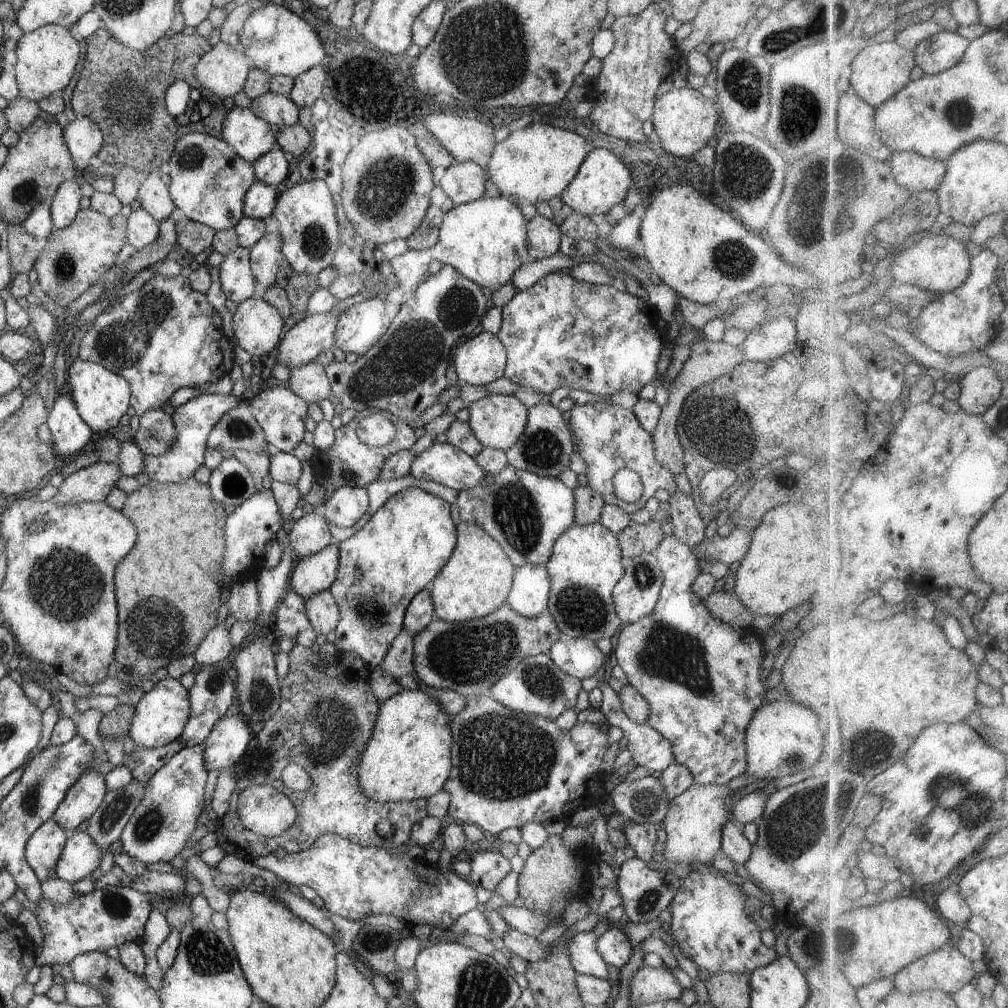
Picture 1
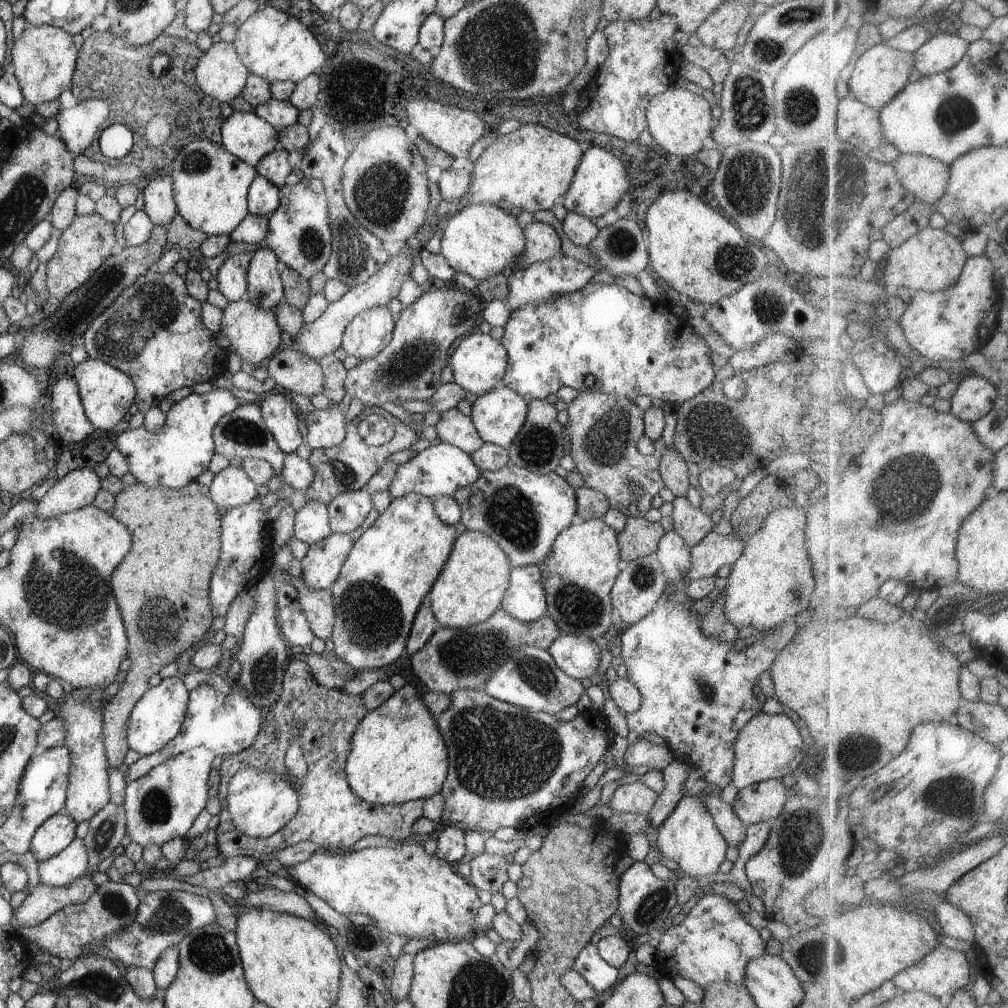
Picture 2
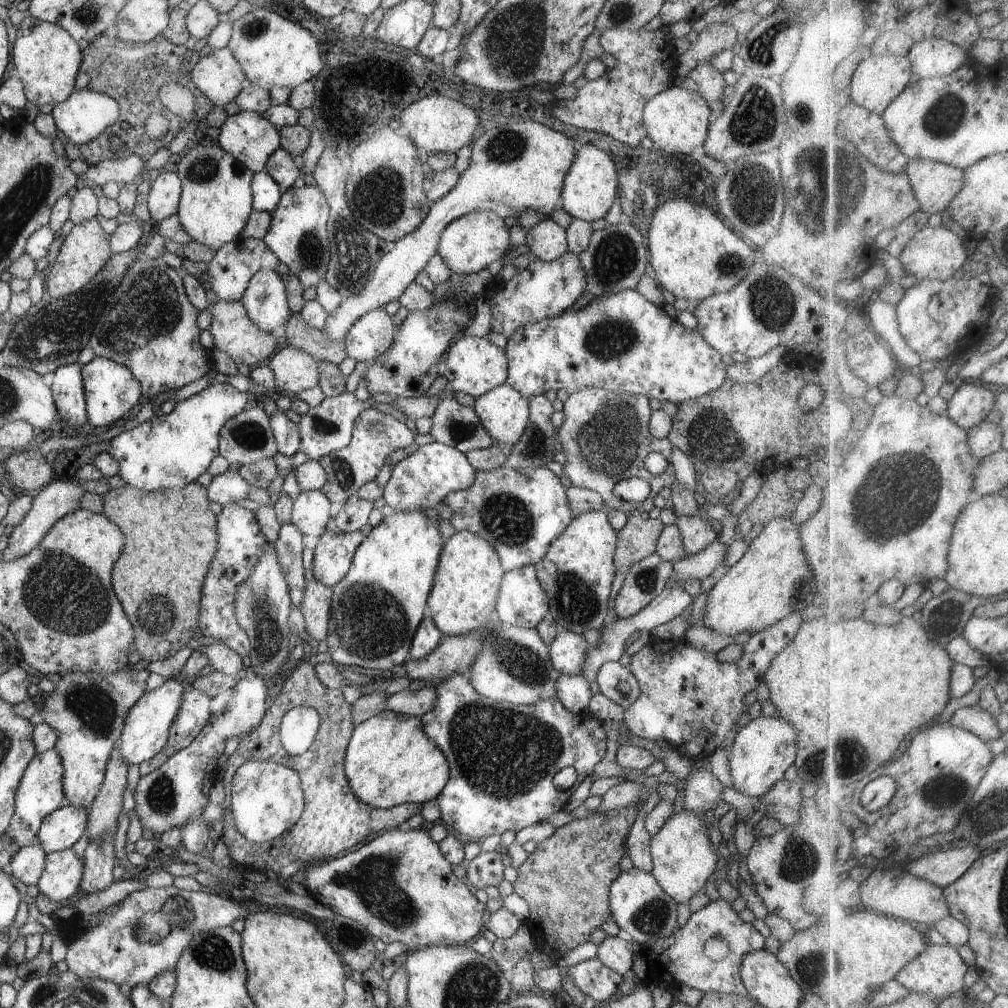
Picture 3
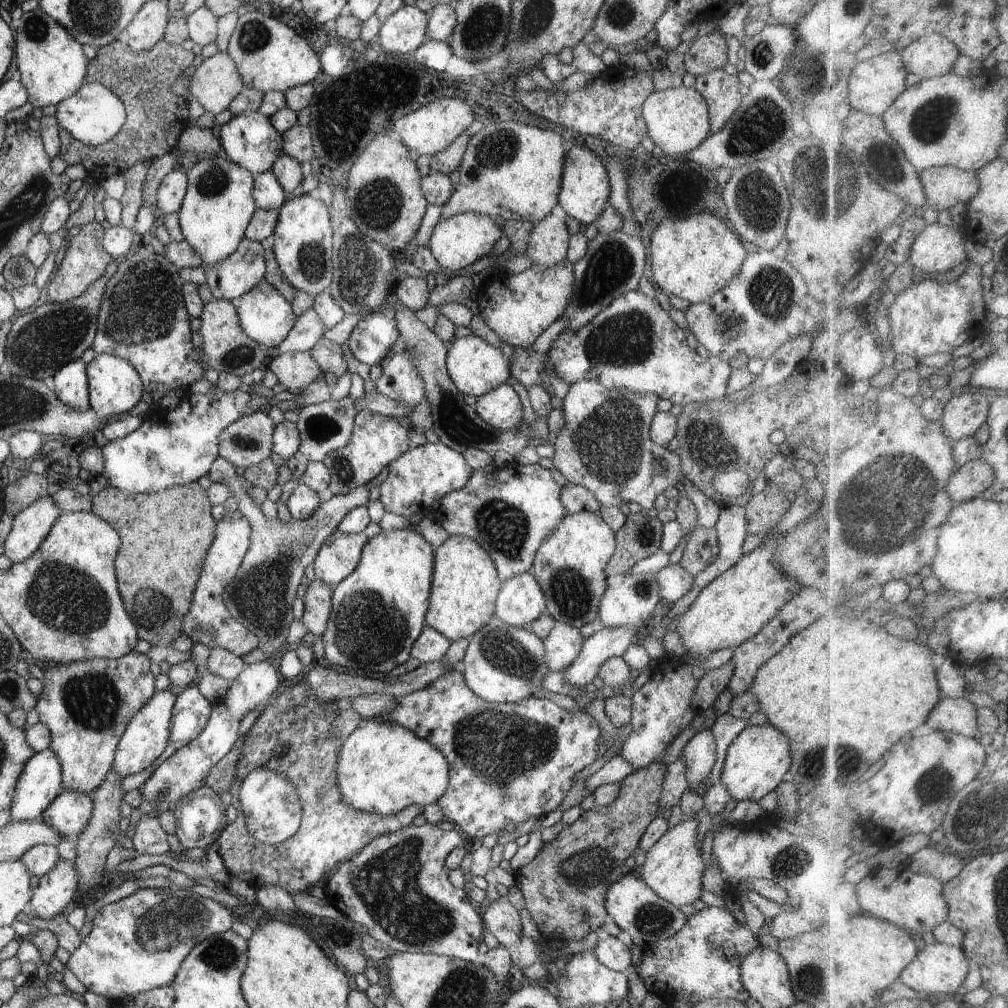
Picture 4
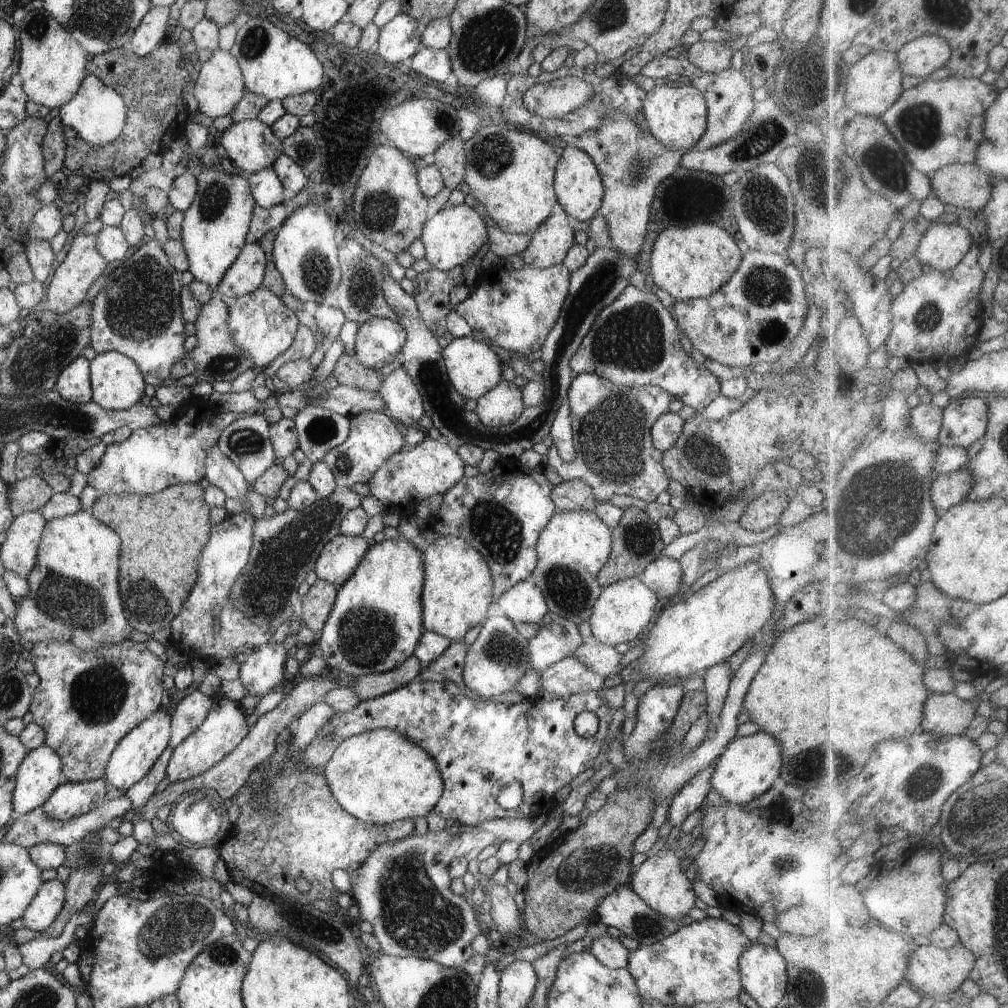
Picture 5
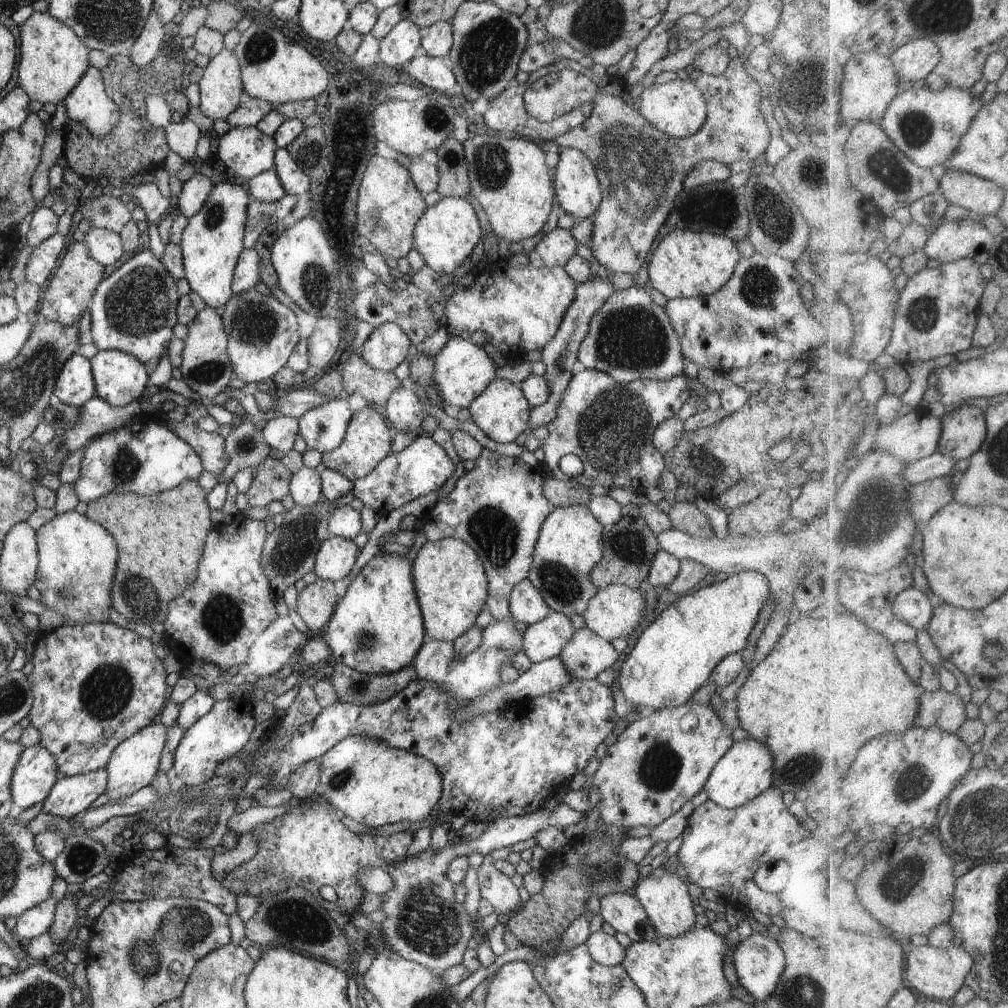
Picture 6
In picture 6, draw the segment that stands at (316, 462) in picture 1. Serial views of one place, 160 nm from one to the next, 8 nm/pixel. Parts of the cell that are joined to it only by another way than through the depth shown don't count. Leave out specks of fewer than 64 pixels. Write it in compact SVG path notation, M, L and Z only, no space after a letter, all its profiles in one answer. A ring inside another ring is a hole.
M368 404L353 411L343 441L334 450L322 455L321 467L335 470L353 483L370 474L378 463L391 453L390 444L393 437L394 432L386 422L380 408Z

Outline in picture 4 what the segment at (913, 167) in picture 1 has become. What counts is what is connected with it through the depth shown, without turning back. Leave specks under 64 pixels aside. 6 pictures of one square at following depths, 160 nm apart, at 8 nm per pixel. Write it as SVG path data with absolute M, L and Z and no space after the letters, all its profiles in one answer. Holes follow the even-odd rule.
M937 166L923 170L920 174L927 194L926 210L950 210L962 202L968 205L982 190L982 180L977 171Z

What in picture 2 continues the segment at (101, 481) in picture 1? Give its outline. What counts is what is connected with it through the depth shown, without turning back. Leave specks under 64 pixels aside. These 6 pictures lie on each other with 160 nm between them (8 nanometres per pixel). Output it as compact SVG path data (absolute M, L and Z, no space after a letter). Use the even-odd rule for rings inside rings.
M91 468L74 469L61 478L37 502L36 518L49 519L92 505L103 486L100 477Z

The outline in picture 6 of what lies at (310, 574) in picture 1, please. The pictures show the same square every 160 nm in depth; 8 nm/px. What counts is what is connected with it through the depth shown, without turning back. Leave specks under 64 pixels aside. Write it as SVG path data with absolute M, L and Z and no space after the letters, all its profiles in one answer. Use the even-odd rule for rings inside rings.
M331 536L316 553L314 572L320 579L338 582L350 574L359 554L353 539Z

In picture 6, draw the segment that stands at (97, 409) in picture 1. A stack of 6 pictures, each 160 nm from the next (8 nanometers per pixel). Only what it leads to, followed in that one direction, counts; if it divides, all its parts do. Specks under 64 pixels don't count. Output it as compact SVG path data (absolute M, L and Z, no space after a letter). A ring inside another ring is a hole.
M98 351L90 360L95 394L113 407L125 407L146 394L149 372L130 354Z

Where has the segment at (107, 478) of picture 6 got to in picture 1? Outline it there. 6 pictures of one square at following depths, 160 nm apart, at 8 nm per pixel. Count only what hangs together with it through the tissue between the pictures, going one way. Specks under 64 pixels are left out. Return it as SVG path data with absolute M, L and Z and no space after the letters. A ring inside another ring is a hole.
M202 393L186 402L186 404L176 407L171 416L177 432L173 446L168 453L161 457L145 455L143 472L148 474L152 481L164 484L178 484L192 477L204 462L203 456L209 432L229 410L238 406L240 399L232 393L229 395Z

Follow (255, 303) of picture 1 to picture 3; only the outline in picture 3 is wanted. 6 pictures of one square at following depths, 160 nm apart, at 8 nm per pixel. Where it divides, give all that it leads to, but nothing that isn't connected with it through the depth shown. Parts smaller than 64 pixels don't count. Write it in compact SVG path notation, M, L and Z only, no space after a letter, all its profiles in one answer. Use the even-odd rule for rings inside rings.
M219 299L207 308L212 315L212 322L208 330L215 340L214 349L220 349L232 357L236 364L258 366L260 362L268 360L276 352L278 339L265 330L260 330L247 313L242 301L225 301Z

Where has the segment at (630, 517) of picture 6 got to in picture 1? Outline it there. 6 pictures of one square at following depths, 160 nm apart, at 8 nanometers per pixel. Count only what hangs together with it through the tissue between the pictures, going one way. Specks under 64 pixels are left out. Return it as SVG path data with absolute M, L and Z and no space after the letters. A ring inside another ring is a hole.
M652 520L644 524L631 522L617 534L621 555L626 560L642 553L654 553L664 537L661 524Z

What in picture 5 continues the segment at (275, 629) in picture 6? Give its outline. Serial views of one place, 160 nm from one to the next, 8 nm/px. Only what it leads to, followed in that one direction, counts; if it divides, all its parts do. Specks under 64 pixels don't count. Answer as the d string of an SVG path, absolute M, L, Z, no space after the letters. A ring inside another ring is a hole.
M285 640L280 643L264 642L253 649L246 661L241 664L240 682L247 695L253 697L272 693L281 682L285 682L284 667L288 660Z

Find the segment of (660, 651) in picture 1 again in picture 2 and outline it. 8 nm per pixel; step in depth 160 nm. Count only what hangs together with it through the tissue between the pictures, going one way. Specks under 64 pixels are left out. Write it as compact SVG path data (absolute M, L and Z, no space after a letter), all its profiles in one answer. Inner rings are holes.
M670 531L664 533L654 555L667 580L665 591L654 610L642 620L624 627L619 632L619 656L627 668L626 678L638 687L642 699L641 707L626 715L629 730L638 732L640 737L642 734L658 734L674 754L674 758L702 772L705 784L716 784L723 788L731 783L738 733L762 710L752 690L759 682L760 674L770 670L776 655L794 638L800 625L796 623L795 618L787 618L781 622L781 627L770 630L764 634L761 641L756 640L754 644L742 650L736 650L733 643L706 636L701 631L702 617L699 615L699 606L687 595L689 583L684 582L691 566L691 547L681 536Z

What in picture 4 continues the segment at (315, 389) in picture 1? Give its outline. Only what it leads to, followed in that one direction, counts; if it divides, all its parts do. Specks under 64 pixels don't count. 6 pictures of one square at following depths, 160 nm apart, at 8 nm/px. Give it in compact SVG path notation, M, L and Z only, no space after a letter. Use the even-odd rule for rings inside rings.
M308 351L271 355L266 365L285 390L295 395L299 395L322 374L318 363Z

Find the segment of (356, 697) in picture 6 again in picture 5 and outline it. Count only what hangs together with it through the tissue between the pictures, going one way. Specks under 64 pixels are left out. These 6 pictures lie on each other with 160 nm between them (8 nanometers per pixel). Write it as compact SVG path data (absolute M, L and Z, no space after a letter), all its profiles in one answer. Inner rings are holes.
M410 656L401 666L384 673L363 675L354 678L354 692L358 700L378 698L414 681L420 674L422 664Z

